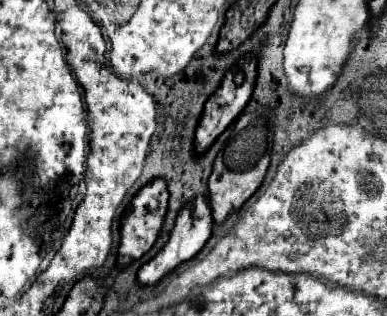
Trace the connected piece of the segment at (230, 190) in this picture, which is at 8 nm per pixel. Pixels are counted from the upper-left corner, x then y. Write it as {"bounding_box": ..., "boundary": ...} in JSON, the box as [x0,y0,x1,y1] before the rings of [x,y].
{"bounding_box":[209,152,269,224],"boundary":[[[219,152],[213,164],[213,174],[209,178],[209,204],[215,224],[223,224],[253,196],[267,174],[267,166],[269,152],[265,152],[251,170],[231,172],[223,164],[223,154]]]}

